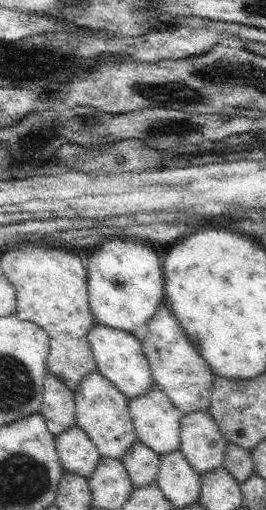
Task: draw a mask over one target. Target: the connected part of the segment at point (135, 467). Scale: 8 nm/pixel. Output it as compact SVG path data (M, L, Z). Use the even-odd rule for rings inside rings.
M136 441L121 459L134 488L142 488L157 481L160 456L154 449Z

